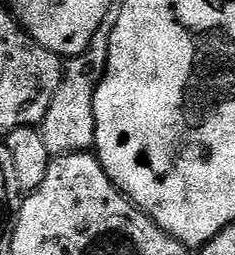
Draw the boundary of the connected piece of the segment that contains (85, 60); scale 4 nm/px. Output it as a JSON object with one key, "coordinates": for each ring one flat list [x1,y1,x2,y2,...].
{"coordinates":[[101,31,94,37,84,53,70,58,64,64,63,78,49,103,49,111,45,111,45,119,41,126,45,147,51,155,85,153,95,148,93,103,99,82,103,80,103,74,107,72,108,40,108,34]]}

